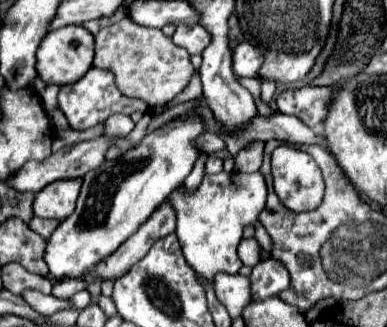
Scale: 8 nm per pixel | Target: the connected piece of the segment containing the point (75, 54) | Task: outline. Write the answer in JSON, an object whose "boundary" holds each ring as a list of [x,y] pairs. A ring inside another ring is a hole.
{"boundary":[[[66,26],[60,30],[52,30],[42,38],[38,46],[38,54],[36,54],[38,76],[46,84],[56,84],[56,86],[78,82],[88,72],[88,68],[92,68],[92,60],[94,60],[92,46],[94,46],[94,36],[84,26]]]}

